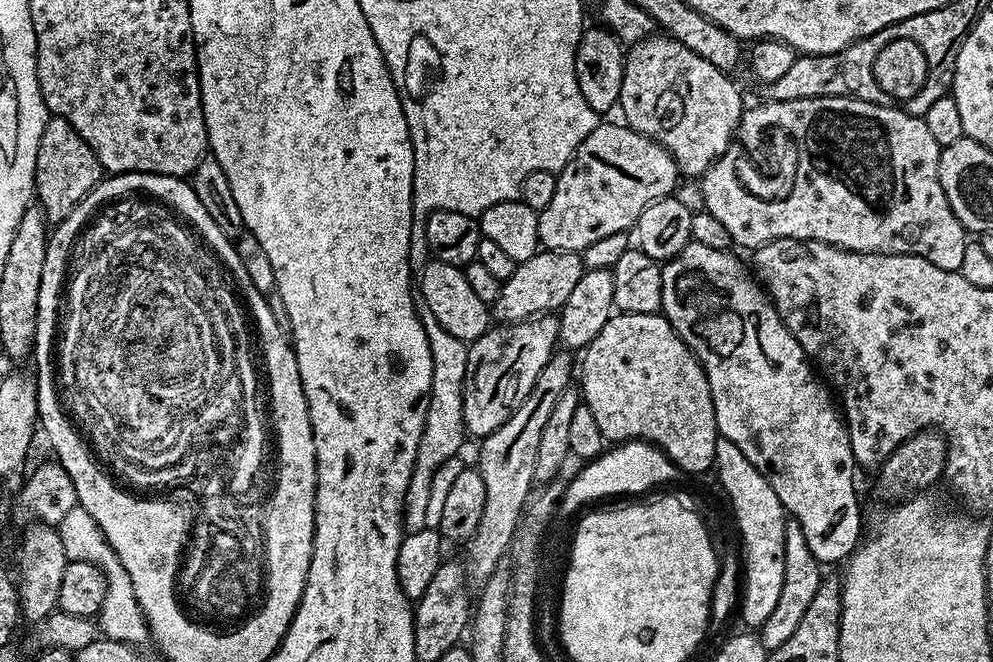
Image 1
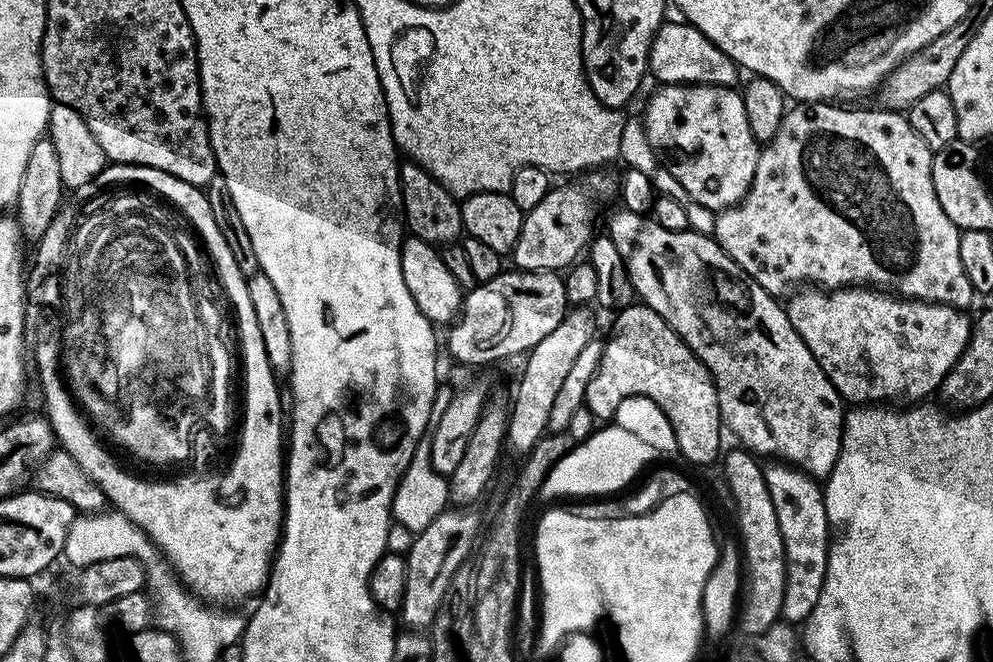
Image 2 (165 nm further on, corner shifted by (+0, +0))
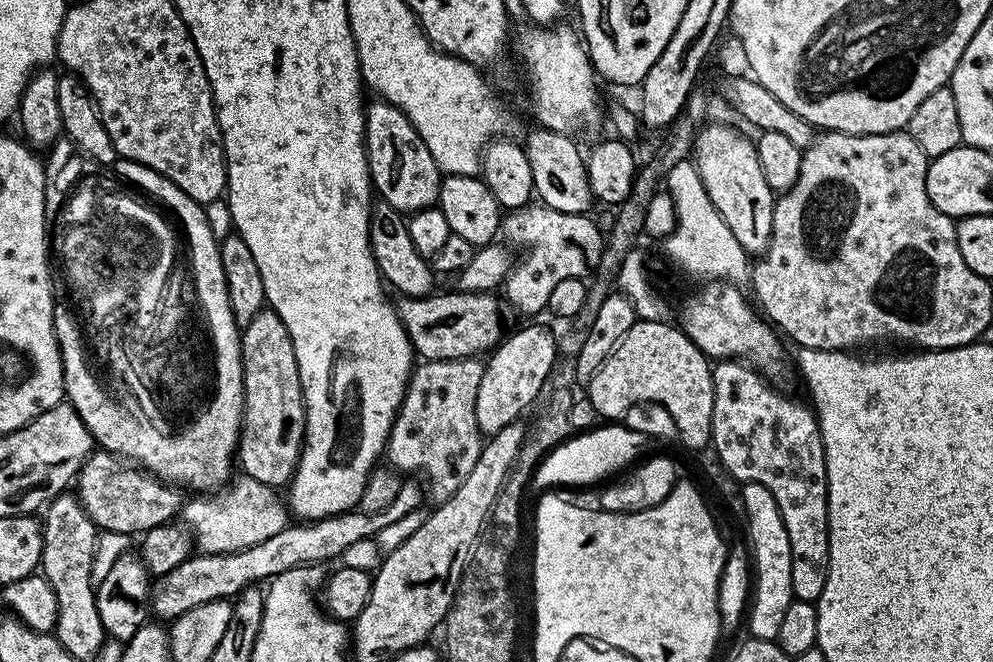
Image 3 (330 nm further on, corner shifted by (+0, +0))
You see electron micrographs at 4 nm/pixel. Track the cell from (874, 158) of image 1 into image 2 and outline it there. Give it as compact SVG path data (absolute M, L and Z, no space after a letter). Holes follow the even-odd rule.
M804 102L785 111L774 138L763 145L750 190L735 208L723 209L716 216L714 238L722 246L722 250L726 250L726 254L730 254L734 262L738 262L738 266L747 276L754 278L754 282L758 282L762 290L777 298L787 297L797 286L811 282L828 290L849 286L871 286L909 300L930 300L934 304L949 304L961 310L967 309L967 304L974 299L974 293L970 286L970 278L966 278L966 270L962 270L962 257L958 254L961 230L946 216L936 197L932 181L933 149L916 133L914 126L910 126L907 115L899 111L881 110L876 106L839 108L840 106L836 102Z

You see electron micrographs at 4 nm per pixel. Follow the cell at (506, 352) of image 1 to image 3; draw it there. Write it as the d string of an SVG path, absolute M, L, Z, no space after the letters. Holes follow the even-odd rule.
M408 478L401 483L394 502L382 511L362 512L353 510L341 512L325 519L290 524L278 534L247 549L228 554L194 554L181 566L170 573L157 577L150 586L149 607L157 619L171 622L194 606L208 601L235 597L245 586L255 585L260 580L270 580L292 568L324 564L332 558L339 559L343 552L360 540L373 539L386 528L417 511L426 500L426 488L416 478Z

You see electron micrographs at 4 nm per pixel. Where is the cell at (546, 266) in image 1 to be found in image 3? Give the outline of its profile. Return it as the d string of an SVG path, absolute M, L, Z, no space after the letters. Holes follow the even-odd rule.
M451 291L441 296L400 296L395 301L396 313L400 315L417 357L424 360L470 360L491 353L501 343L501 301L496 301L497 297L491 292Z

